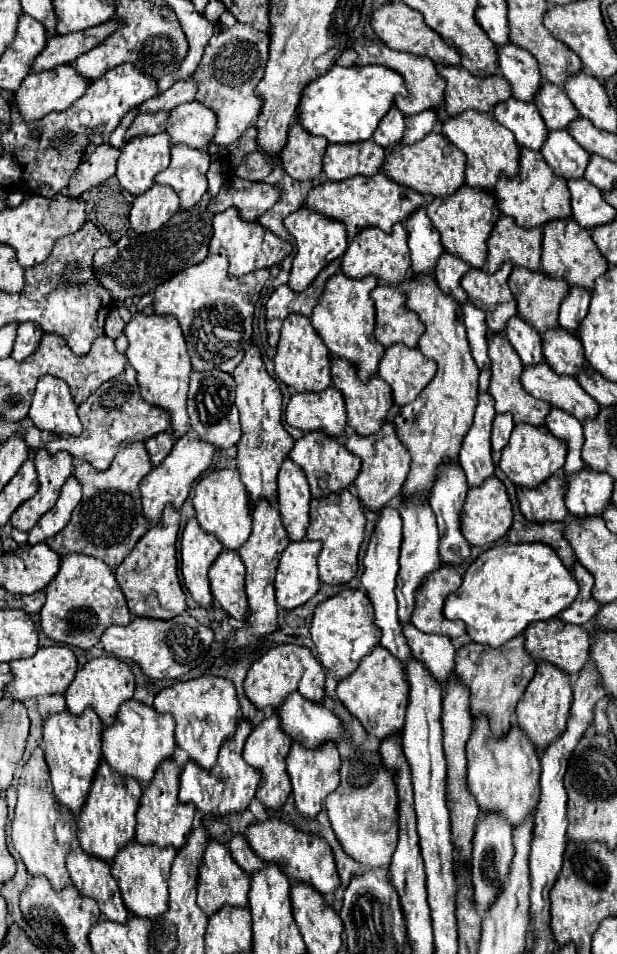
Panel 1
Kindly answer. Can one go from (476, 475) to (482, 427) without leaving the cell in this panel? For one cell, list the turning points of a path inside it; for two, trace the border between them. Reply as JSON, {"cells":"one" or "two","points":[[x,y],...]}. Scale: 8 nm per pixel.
{"cells":"one","points":[[475,476],[468,466]]}

